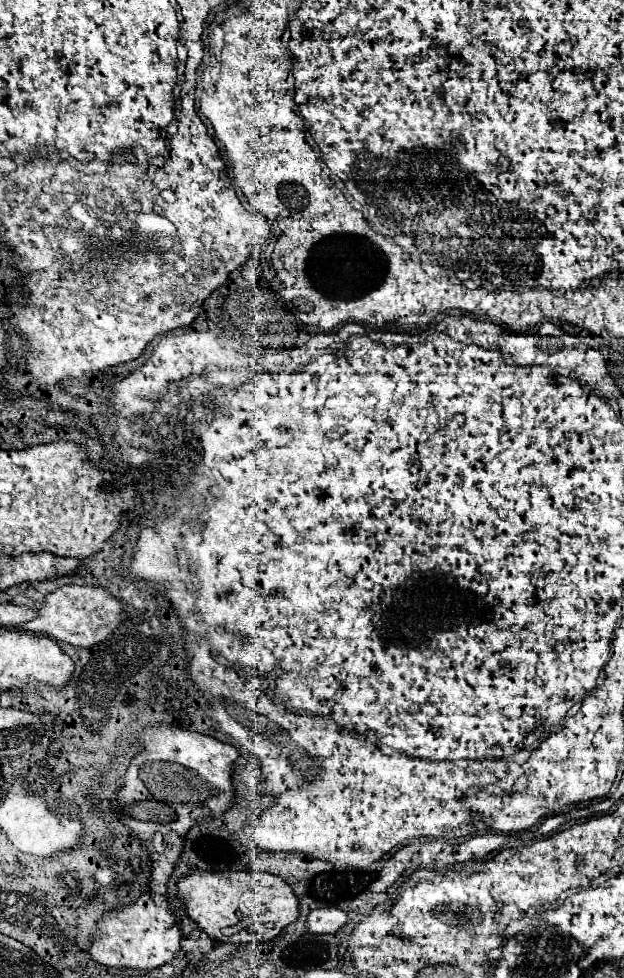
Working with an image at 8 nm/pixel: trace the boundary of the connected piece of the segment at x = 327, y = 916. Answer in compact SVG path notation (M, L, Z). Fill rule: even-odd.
M324 907L324 909L316 909L310 913L308 917L308 929L316 935L324 935L324 933L336 933L340 927L344 927L350 921L346 911L340 911L336 907Z

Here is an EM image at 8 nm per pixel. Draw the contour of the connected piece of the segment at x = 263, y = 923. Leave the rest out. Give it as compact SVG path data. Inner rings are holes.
M194 871L178 883L188 915L216 941L264 943L296 923L300 903L292 887L272 873Z

